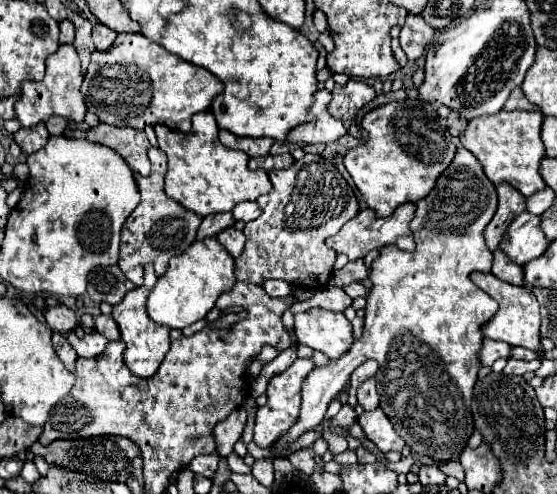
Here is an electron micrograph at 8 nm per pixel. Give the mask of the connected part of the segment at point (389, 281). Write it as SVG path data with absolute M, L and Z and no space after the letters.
M458 146L452 164L442 172L434 190L426 198L416 202L416 216L412 220L416 250L404 252L394 246L386 246L380 250L380 256L372 262L368 276L370 294L366 304L366 324L362 338L356 340L352 348L342 354L342 358L330 360L326 366L316 366L306 376L306 380L302 382L299 418L270 448L274 452L274 458L280 458L288 450L288 446L296 442L302 434L318 428L325 418L330 402L338 396L358 364L366 360L376 360L380 366L380 374L384 368L384 376L380 376L380 380L388 380L390 396L382 396L380 408L392 420L394 430L410 446L410 450L432 456L436 460L452 460L460 456L470 434L474 432L470 402L472 388L476 384L476 372L480 368L478 350L484 340L480 326L486 324L498 310L496 300L492 300L470 280L470 272L488 272L492 266L492 252L484 242L484 228L492 220L496 204L496 188L486 178L482 164L470 150Z

